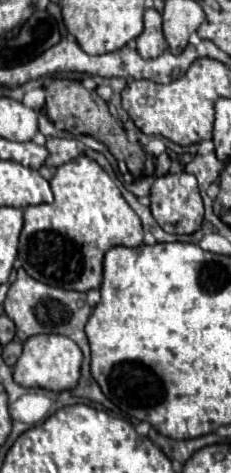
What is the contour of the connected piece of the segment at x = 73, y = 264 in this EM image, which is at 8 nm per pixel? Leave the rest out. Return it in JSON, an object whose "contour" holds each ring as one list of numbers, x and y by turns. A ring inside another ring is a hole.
{"contour":[[79,156,75,160,65,162,63,166,57,168,55,176,49,182,55,200,51,204,27,206,23,210,25,224,19,240,19,260,31,278,37,278,39,282,45,282,49,286,61,286,65,290,79,290,79,292,99,288,105,252,113,246,129,246,129,248,139,246,143,242,141,220,125,202,121,190,115,186,109,174,89,156]]}

